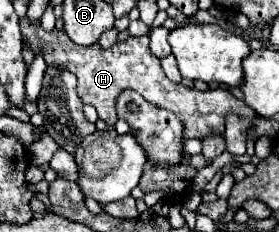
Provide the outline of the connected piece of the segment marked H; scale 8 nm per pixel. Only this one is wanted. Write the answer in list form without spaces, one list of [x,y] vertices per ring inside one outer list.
[[[20,18],[20,28],[26,30],[26,36],[22,38],[34,54],[42,54],[44,50],[44,60],[46,66],[58,68],[58,70],[68,70],[76,74],[78,86],[76,92],[82,98],[84,104],[92,104],[98,110],[98,118],[104,120],[108,126],[114,126],[118,116],[116,116],[116,100],[124,90],[136,90],[140,92],[150,104],[176,112],[178,120],[184,124],[184,140],[188,138],[202,138],[212,132],[224,132],[224,118],[226,114],[234,112],[238,116],[246,118],[256,118],[258,114],[246,106],[242,100],[234,98],[228,90],[216,88],[216,90],[198,90],[194,86],[184,86],[176,84],[166,78],[160,60],[150,52],[148,48],[148,38],[140,36],[134,38],[130,36],[124,42],[116,42],[112,48],[102,48],[100,44],[92,44],[88,48],[74,44],[64,30],[52,30],[46,32],[40,26],[40,20],[30,20],[30,18]]]

